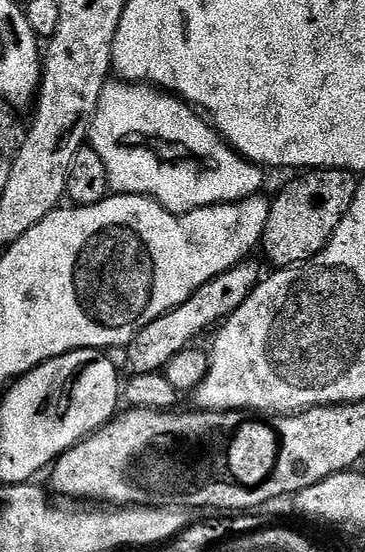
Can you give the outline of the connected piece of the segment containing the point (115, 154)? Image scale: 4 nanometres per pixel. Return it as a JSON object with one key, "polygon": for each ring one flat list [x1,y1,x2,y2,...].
{"polygon":[[124,81,106,83,97,112,89,124,87,139,99,157,103,157,103,165,107,165,110,192,144,195,174,213,193,211,196,207,213,207,217,203,238,203,240,199,258,194,265,183,266,172,258,164,238,155,208,118,202,117,176,94,152,85]]}

